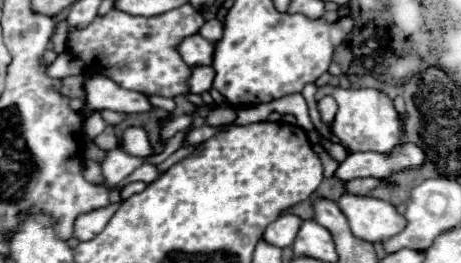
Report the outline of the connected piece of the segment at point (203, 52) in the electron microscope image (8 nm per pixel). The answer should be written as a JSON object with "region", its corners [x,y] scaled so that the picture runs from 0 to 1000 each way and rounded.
{"region":[[[432,129],[393,152],[393,167],[384,167],[384,198],[393,198],[393,221],[410,251],[427,251],[427,243],[458,251],[462,236],[462,160],[445,152]]]}

